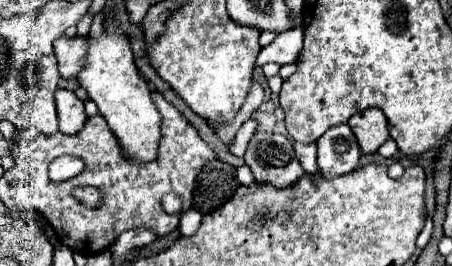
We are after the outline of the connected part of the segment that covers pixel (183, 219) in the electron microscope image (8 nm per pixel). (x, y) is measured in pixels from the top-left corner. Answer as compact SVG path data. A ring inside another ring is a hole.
M194 208L182 212L182 216L180 216L180 232L182 232L184 236L194 234L194 232L198 230L198 226L200 226L200 220L202 220L202 216L200 216L200 212L194 210Z

